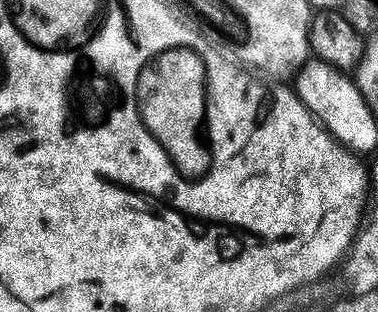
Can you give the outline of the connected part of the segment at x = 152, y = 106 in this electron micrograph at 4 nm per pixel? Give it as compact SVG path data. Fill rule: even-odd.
M169 50L157 58L157 66L141 78L141 106L145 106L145 122L153 126L153 134L169 146L169 154L181 162L181 170L185 174L205 174L205 166L209 166L209 154L205 154L205 146L197 142L197 130L201 130L201 110L205 110L205 70L201 70L201 62L197 62L197 53L193 50Z

